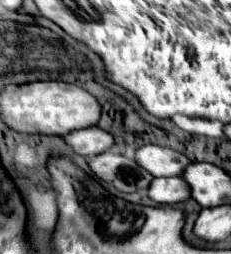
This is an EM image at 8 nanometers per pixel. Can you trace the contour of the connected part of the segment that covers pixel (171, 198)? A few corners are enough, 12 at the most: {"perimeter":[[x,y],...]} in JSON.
{"perimeter":[[159,177],[147,195],[161,205],[191,197],[183,177]]}

